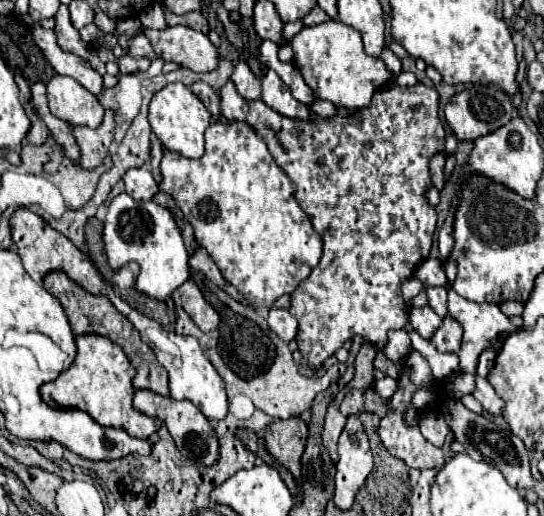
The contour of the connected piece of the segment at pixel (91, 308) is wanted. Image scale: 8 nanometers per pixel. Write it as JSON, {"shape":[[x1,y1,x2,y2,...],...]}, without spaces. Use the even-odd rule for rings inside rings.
{"shape":[[52,272,44,278,44,288,56,296,70,320,70,326,72,326,72,332,76,336,80,334,100,334,100,336,106,336,110,338,112,342,116,342,124,354,128,356,128,360,132,362,132,366,136,368,136,376,132,380,134,388,136,390,152,390,160,396,170,396,170,388,168,388,168,372,164,370,164,366,156,360,156,354,154,350,142,342,138,330,112,306,112,302,104,296,104,294,88,294,84,288,80,288,76,282,72,282,64,272]]}

